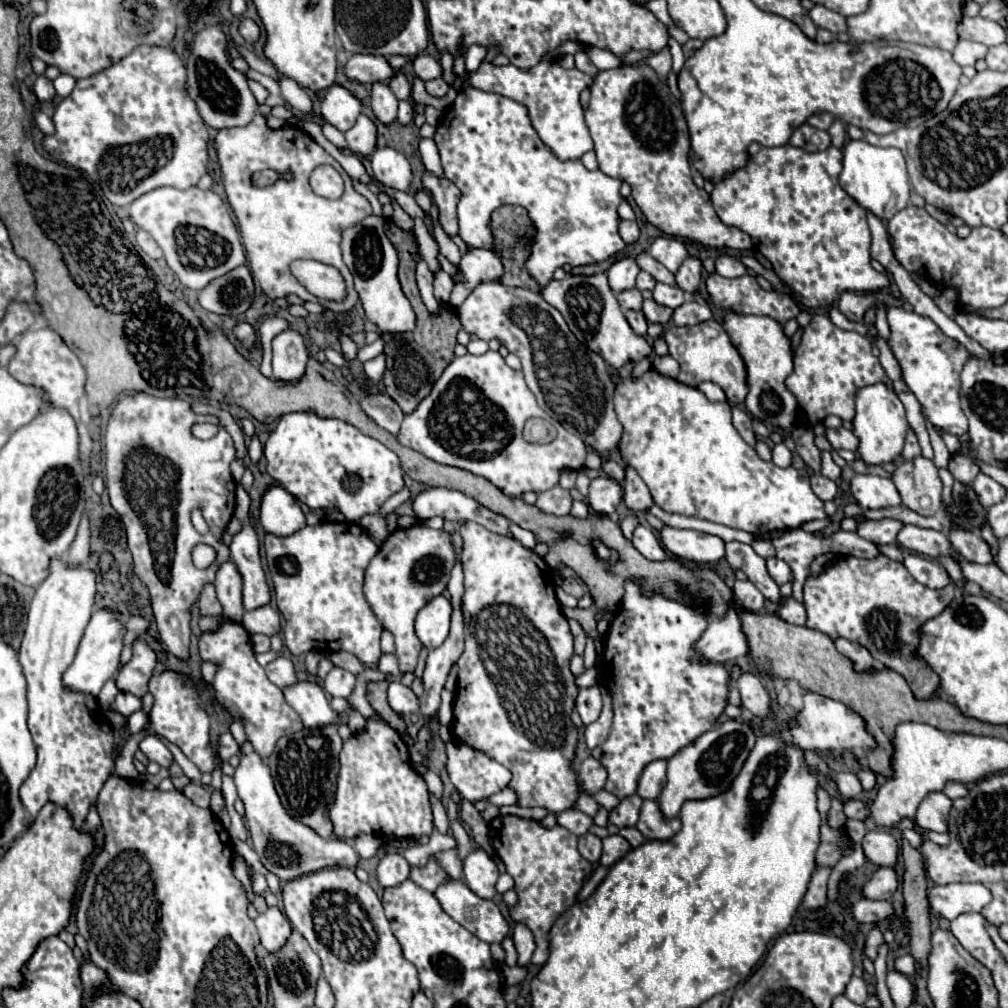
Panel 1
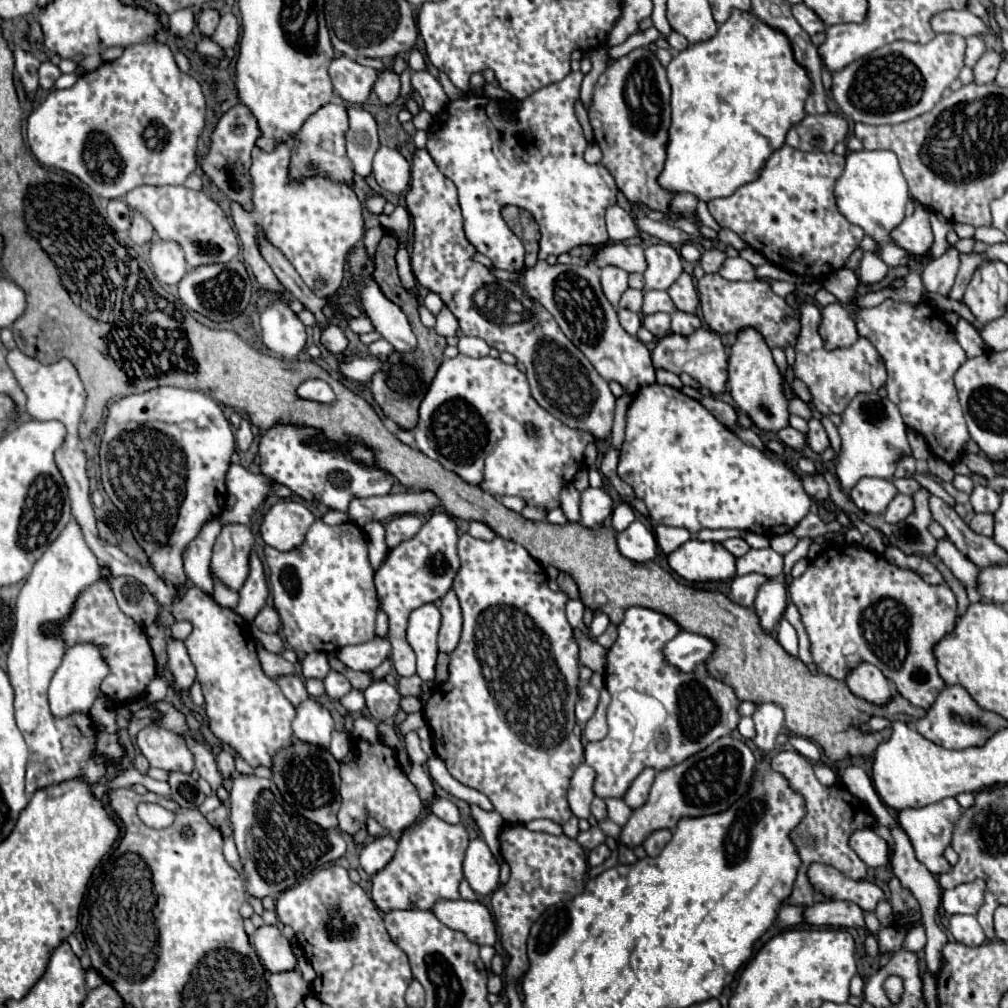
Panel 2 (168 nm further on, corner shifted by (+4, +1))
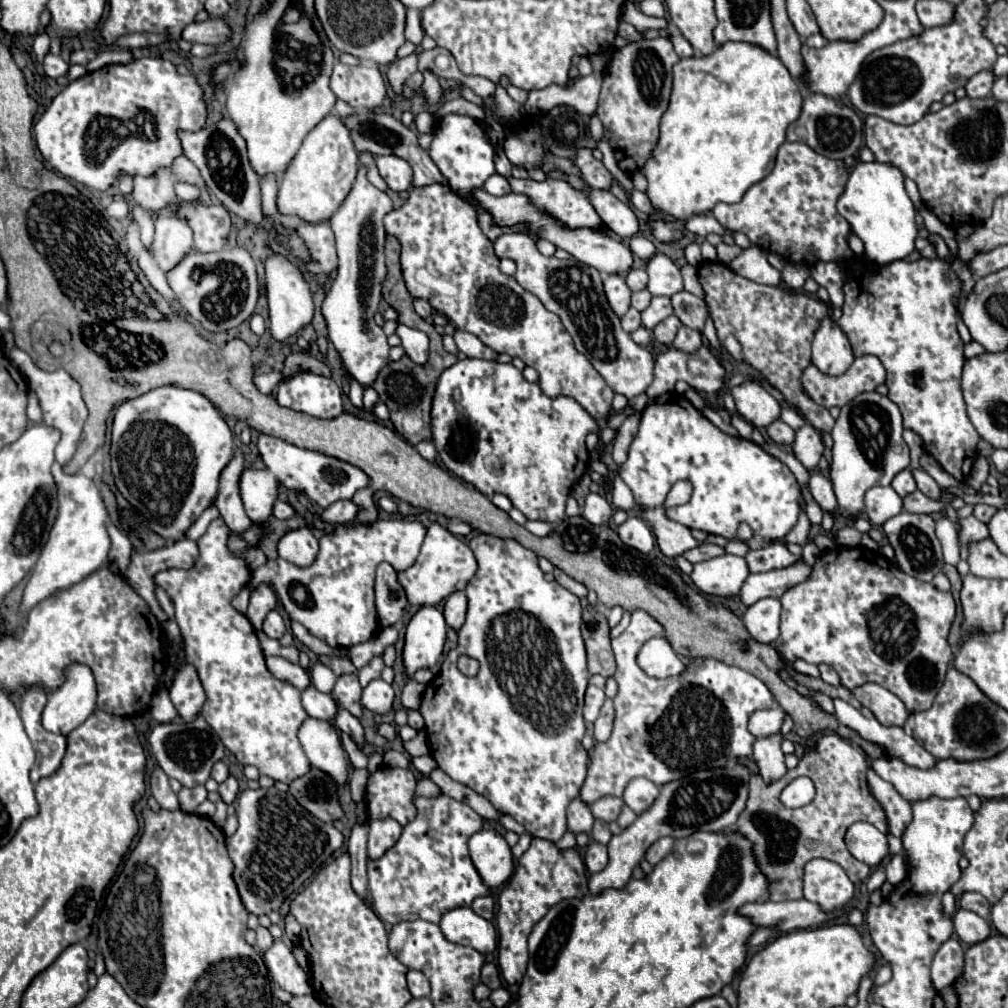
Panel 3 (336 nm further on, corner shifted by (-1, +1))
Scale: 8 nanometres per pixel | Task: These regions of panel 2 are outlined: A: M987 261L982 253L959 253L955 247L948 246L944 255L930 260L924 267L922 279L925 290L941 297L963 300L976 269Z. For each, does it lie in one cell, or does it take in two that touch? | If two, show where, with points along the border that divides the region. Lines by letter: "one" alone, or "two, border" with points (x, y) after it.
A: two, border (959, 253), (959, 265), (949, 297)

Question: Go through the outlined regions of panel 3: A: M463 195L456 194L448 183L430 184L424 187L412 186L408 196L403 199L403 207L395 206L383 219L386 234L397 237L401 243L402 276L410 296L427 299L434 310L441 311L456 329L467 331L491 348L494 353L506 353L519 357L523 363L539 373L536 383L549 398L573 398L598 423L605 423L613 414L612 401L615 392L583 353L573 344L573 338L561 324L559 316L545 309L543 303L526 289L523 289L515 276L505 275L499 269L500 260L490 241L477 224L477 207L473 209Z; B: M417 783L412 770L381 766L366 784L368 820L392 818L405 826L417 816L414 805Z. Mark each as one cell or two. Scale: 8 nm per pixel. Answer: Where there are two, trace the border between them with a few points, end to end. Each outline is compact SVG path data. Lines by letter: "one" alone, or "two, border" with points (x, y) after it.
A: one
B: one

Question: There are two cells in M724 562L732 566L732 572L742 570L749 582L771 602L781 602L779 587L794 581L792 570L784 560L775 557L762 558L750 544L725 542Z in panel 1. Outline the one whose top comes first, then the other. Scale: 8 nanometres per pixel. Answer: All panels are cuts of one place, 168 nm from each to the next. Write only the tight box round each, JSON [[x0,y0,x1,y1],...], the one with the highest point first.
[[724,541,781,603],[766,558,794,587]]

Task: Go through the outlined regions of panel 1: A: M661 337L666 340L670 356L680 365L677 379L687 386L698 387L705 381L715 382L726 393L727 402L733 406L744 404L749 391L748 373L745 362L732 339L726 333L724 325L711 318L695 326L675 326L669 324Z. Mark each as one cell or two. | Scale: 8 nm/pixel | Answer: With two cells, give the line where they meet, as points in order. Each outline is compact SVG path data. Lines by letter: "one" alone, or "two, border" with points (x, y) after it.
A: one

